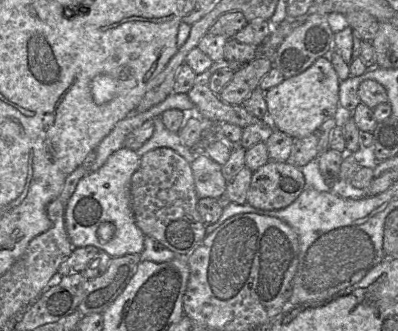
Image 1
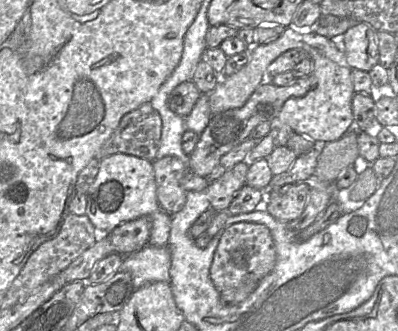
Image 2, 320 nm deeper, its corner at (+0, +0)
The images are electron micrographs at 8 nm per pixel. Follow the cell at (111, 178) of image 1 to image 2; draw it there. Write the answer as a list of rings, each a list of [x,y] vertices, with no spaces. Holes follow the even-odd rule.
[[[124,153],[103,158],[99,172],[87,192],[86,215],[100,234],[109,234],[125,222],[149,217],[152,226],[148,245],[164,247],[168,244],[171,216],[158,203],[153,163],[147,159]]]

